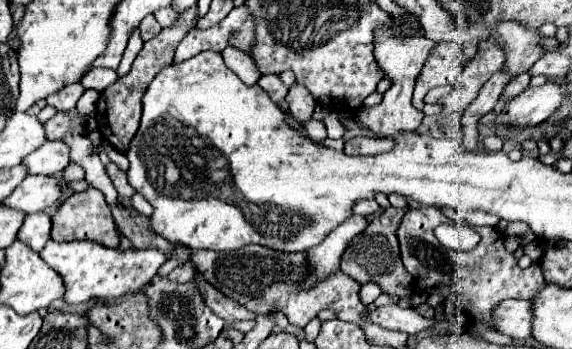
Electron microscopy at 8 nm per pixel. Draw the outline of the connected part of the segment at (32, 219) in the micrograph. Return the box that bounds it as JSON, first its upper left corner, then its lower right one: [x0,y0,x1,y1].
[18,212,50,252]

